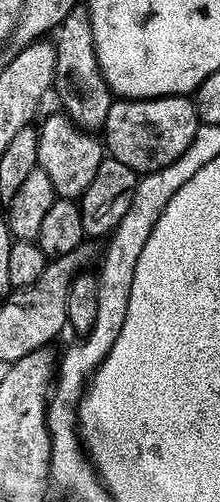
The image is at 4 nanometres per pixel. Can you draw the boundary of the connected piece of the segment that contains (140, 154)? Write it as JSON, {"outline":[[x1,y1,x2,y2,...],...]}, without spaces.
{"outline":[[167,93,157,97,142,97,137,101,122,97,111,102,104,124,104,143,109,154,131,167,135,173,158,171,180,158,200,130,200,112,195,100,182,97,178,93]]}

